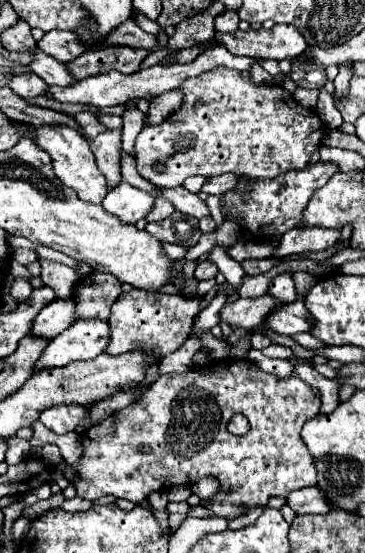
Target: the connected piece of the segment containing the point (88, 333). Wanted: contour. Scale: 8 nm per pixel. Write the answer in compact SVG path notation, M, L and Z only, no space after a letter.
M77 320L65 332L49 340L45 352L41 352L35 362L33 374L39 374L45 368L67 366L75 360L91 360L99 356L109 338L109 324L101 320Z

